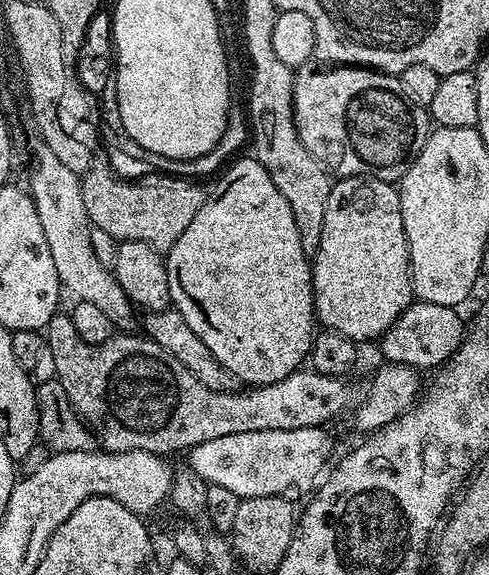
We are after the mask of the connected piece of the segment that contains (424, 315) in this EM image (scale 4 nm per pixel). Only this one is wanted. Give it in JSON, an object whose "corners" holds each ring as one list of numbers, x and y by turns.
{"corners":[[421,301,411,303,408,309,404,309,404,313,400,313,396,322,380,336,383,360,415,369,441,367,452,358,462,343,464,326,462,327,462,319,458,313,455,308,444,305,432,305]]}

